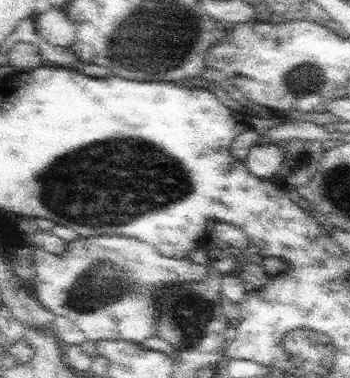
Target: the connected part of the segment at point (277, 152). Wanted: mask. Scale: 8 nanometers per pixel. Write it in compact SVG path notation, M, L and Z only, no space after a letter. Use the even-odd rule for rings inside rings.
M279 142L256 144L248 153L245 168L257 178L272 180L279 175L284 160L284 150L280 148Z

